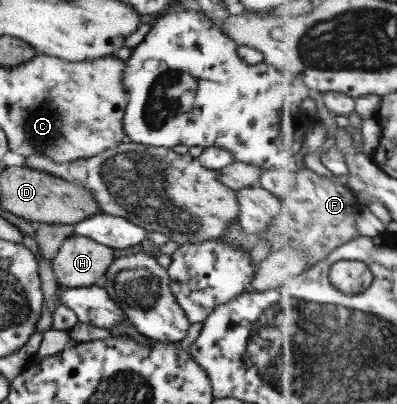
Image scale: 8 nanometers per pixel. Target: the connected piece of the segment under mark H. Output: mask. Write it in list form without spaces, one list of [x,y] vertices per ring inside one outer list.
[[[74,234],[60,241],[59,249],[51,260],[52,272],[59,287],[97,285],[116,255],[112,248]]]

